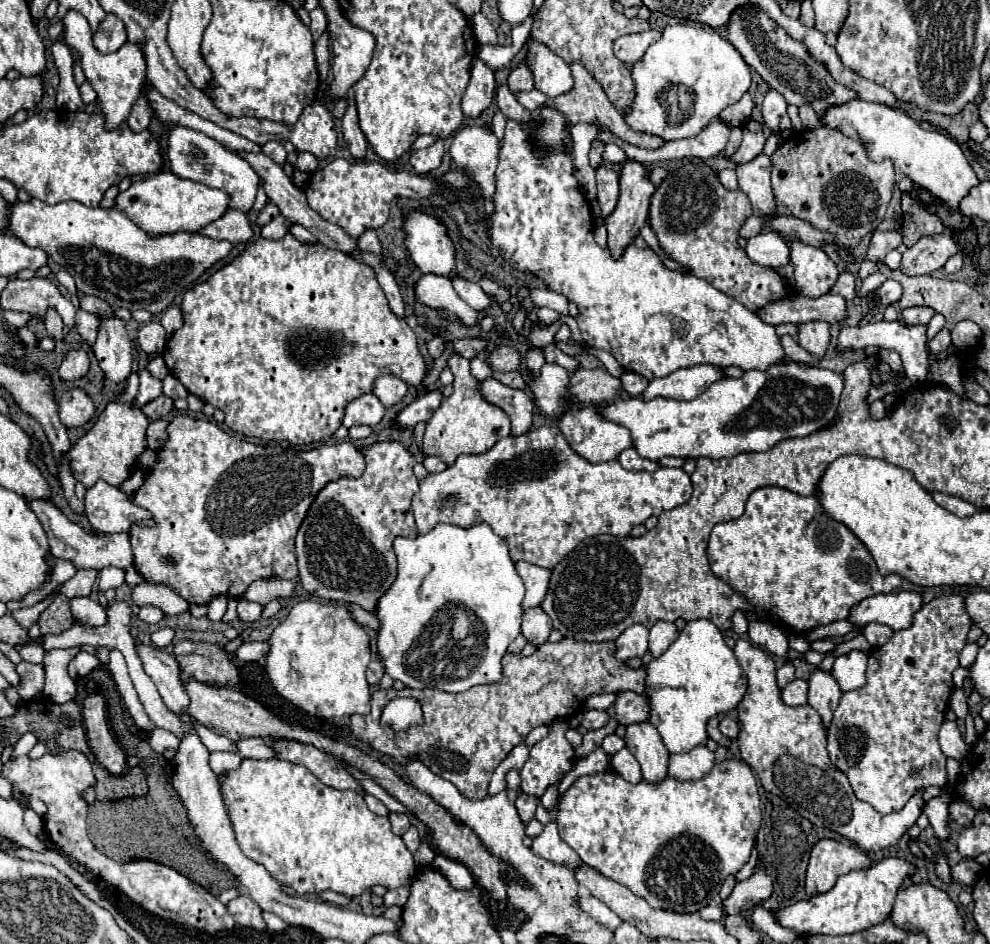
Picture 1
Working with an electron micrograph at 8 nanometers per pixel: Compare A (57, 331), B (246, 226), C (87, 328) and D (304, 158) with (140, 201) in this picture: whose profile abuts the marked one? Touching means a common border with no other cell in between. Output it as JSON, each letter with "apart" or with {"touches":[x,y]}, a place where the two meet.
{"A":"apart","B":{"touches":[215,220]},"C":"apart","D":"apart"}

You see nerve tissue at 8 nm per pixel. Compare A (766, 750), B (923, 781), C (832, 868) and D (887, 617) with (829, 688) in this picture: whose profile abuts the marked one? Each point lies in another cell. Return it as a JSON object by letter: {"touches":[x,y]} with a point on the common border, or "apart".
{"A":{"touches":[817,713]},"B":{"touches":[834,711]},"C":"apart","D":"apart"}

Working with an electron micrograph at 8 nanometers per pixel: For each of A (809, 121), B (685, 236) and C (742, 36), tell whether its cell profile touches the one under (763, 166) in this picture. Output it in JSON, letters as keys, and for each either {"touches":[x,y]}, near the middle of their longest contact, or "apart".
{"A":"apart","B":{"touches":[748,198]},"C":"apart"}

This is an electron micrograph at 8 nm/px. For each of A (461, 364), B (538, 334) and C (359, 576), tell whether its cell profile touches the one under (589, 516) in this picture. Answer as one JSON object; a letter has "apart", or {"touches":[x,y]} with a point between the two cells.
{"A":{"touches":[479,453]},"B":"apart","C":{"touches":[412,509]}}

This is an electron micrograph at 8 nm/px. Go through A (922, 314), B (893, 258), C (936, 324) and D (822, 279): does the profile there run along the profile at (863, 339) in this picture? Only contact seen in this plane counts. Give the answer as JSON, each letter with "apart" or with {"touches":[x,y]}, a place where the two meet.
{"A":{"touches":[912,325]},"B":"apart","C":{"touches":[925,334]},"D":"apart"}

